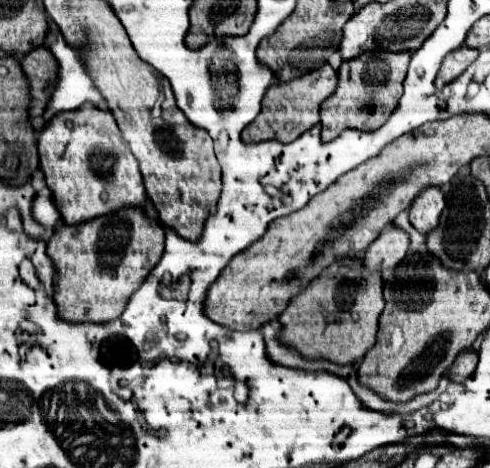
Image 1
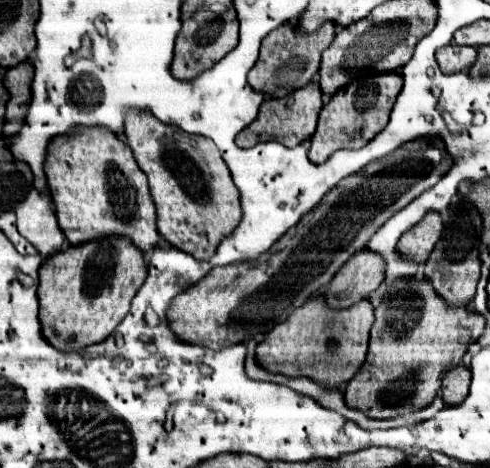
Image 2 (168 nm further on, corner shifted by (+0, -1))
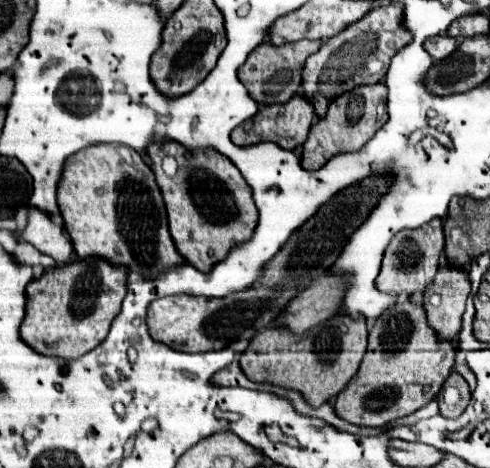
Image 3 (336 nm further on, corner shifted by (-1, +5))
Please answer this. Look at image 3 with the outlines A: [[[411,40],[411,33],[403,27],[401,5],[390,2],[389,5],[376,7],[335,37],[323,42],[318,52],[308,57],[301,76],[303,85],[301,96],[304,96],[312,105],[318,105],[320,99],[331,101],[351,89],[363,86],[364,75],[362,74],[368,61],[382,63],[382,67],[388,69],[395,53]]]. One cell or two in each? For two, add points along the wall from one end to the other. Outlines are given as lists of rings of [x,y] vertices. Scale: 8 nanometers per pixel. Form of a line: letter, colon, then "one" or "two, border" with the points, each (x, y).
A: one

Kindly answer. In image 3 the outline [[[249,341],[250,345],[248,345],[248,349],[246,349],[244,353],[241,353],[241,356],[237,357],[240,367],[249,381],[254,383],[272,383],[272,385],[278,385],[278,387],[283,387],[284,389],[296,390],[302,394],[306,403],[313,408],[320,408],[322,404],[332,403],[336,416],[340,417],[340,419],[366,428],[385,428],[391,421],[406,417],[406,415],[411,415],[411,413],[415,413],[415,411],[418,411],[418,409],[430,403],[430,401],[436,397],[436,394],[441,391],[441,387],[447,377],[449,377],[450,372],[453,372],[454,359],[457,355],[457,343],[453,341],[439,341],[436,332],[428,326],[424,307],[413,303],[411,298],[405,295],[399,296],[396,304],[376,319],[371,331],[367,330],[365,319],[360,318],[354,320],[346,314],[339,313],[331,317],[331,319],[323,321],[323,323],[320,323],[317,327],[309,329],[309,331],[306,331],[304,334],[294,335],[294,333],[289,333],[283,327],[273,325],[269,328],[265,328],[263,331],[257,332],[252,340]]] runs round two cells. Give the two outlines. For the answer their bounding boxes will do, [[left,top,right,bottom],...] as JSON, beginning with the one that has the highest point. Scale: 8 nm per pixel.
[[332,296,456,429],[237,313,368,408]]

